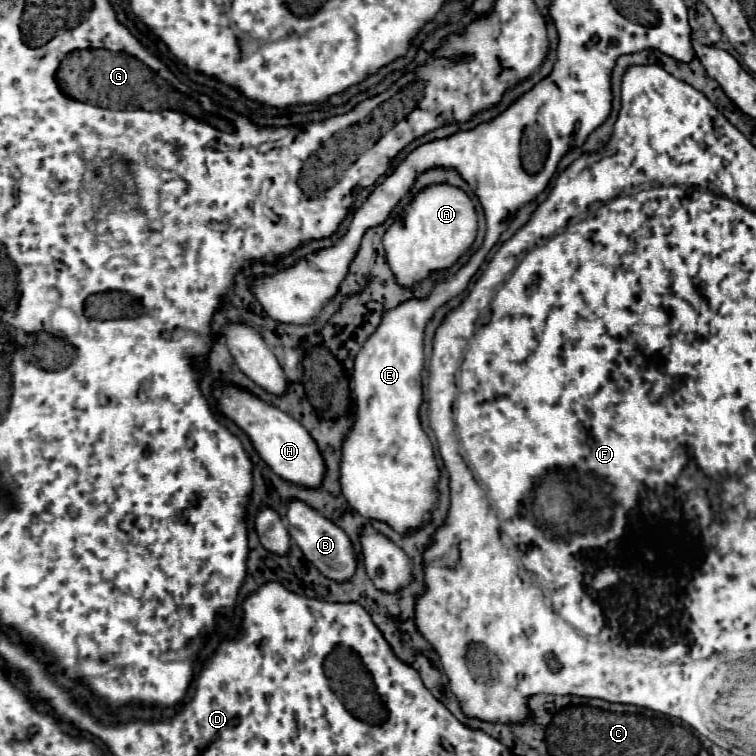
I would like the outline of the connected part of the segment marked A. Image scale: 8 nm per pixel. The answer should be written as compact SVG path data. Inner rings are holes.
M432 184L420 190L404 208L400 220L394 220L384 232L382 244L388 264L402 286L424 280L432 270L452 266L474 242L478 218L470 196L450 184Z

